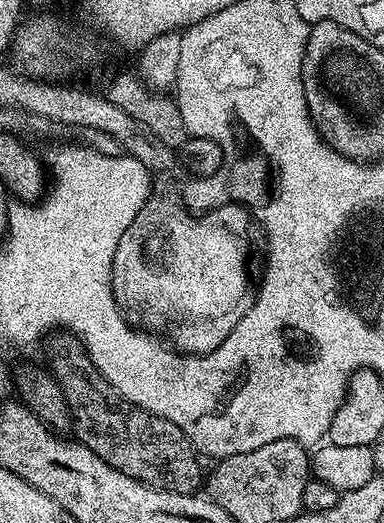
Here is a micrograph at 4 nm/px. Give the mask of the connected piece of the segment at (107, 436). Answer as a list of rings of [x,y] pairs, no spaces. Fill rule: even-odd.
[[[61,333],[57,337],[47,367],[61,387],[79,442],[103,457],[107,465],[119,469],[119,473],[135,477],[135,481],[143,481],[149,487],[171,493],[198,494],[203,487],[202,460],[183,429],[155,413],[128,403],[125,396],[120,395],[97,372],[96,365],[89,360],[89,354],[76,335]]]

